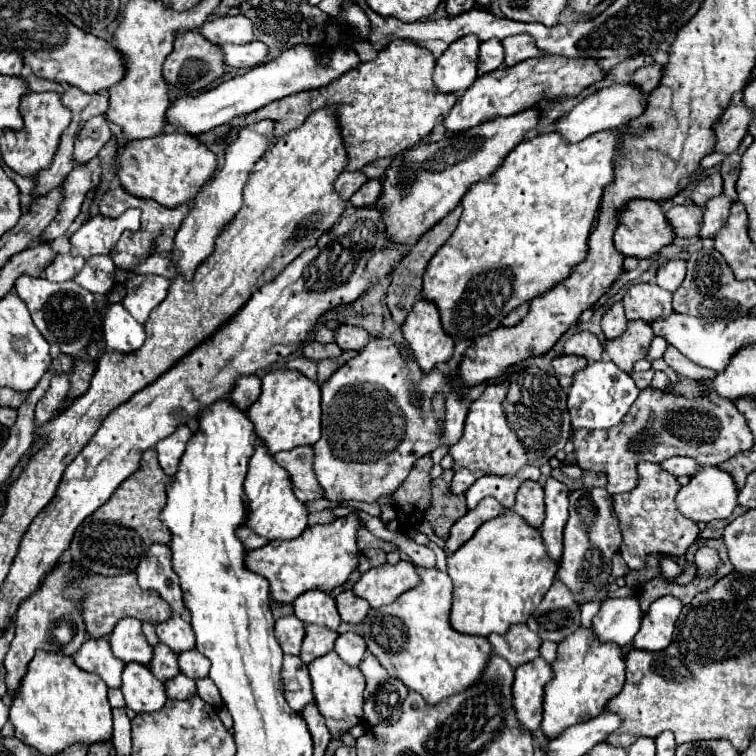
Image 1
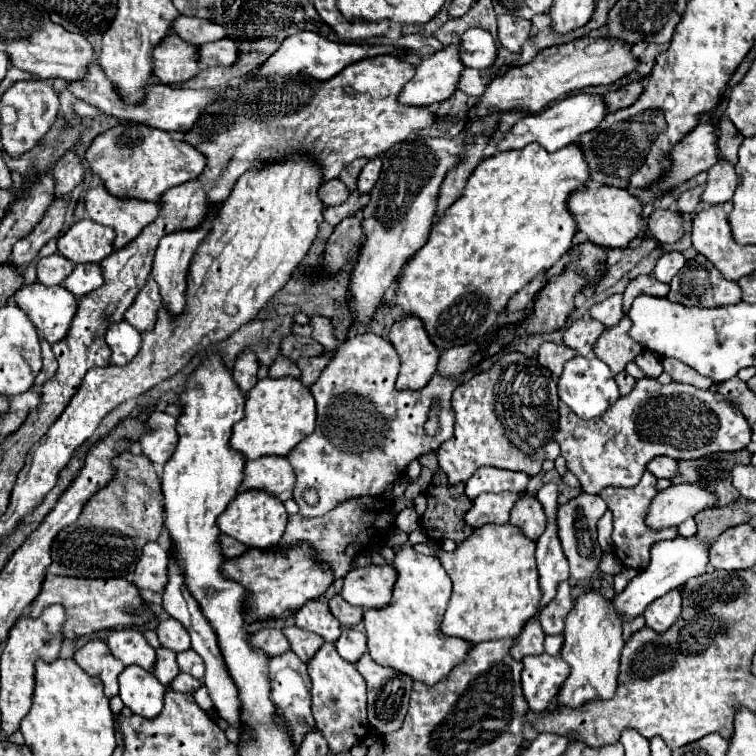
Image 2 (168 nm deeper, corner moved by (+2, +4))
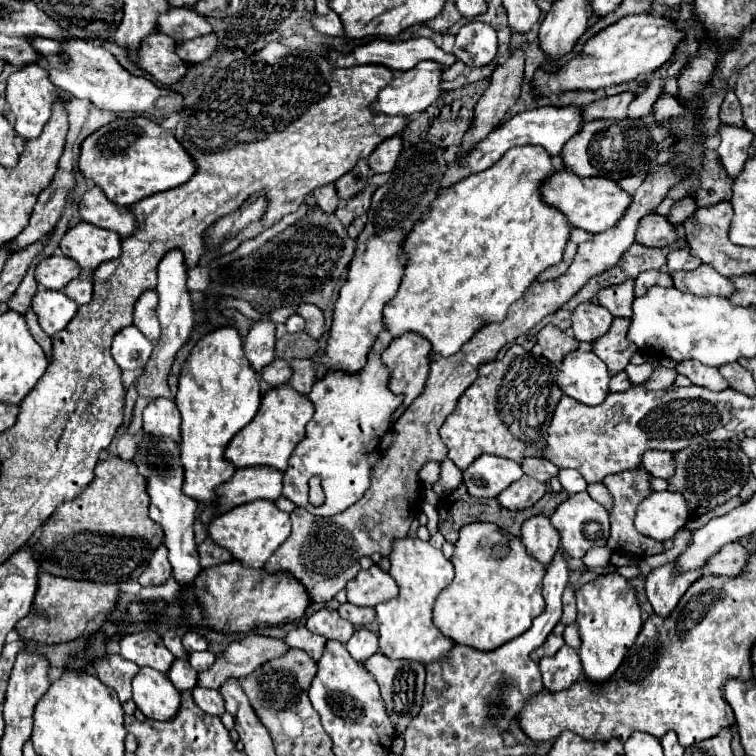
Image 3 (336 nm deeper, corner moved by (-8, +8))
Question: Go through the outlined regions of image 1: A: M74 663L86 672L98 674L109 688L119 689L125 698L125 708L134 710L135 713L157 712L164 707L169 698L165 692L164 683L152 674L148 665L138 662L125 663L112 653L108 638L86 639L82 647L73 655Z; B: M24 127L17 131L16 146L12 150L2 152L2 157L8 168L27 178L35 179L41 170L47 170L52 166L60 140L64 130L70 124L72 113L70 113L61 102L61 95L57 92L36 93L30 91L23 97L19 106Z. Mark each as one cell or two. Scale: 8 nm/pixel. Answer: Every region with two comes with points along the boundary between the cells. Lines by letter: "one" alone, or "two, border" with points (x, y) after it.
A: two, border (125, 663), (120, 674), (119, 688)
B: one

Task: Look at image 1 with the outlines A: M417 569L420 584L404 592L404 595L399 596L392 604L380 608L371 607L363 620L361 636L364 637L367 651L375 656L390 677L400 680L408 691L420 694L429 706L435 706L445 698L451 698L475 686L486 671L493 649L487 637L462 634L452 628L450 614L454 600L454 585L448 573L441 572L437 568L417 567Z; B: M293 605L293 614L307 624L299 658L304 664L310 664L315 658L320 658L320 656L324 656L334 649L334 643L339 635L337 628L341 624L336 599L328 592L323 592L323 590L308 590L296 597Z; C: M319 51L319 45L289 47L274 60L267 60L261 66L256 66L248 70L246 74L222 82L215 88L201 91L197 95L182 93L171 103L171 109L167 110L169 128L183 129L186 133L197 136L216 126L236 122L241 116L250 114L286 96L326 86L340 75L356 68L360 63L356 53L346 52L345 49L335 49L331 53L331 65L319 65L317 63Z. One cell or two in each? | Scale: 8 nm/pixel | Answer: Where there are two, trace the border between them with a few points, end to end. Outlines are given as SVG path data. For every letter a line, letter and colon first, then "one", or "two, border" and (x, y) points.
A: one
B: two, border (307, 625), (309, 623), (320, 623), (336, 630)
C: one

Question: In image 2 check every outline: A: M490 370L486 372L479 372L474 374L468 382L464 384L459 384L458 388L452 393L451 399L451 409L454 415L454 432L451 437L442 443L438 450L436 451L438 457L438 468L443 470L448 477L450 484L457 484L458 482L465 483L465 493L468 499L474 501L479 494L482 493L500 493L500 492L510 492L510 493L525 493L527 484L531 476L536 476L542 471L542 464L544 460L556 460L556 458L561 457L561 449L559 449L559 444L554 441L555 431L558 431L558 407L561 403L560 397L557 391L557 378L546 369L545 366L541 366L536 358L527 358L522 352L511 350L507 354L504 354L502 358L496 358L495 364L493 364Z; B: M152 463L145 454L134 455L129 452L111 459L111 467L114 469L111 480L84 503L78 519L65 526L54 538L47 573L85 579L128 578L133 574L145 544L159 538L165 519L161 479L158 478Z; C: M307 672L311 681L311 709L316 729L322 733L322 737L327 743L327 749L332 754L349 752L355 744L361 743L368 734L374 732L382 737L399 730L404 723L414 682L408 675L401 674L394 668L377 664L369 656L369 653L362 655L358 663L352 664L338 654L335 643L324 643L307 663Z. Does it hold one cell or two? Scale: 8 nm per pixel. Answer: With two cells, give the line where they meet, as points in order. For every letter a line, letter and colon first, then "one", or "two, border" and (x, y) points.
A: two, border (530, 476), (524, 471), (481, 466), (464, 482)
B: one
C: two, border (355, 664), (357, 671), (365, 681), (366, 714), (372, 731)

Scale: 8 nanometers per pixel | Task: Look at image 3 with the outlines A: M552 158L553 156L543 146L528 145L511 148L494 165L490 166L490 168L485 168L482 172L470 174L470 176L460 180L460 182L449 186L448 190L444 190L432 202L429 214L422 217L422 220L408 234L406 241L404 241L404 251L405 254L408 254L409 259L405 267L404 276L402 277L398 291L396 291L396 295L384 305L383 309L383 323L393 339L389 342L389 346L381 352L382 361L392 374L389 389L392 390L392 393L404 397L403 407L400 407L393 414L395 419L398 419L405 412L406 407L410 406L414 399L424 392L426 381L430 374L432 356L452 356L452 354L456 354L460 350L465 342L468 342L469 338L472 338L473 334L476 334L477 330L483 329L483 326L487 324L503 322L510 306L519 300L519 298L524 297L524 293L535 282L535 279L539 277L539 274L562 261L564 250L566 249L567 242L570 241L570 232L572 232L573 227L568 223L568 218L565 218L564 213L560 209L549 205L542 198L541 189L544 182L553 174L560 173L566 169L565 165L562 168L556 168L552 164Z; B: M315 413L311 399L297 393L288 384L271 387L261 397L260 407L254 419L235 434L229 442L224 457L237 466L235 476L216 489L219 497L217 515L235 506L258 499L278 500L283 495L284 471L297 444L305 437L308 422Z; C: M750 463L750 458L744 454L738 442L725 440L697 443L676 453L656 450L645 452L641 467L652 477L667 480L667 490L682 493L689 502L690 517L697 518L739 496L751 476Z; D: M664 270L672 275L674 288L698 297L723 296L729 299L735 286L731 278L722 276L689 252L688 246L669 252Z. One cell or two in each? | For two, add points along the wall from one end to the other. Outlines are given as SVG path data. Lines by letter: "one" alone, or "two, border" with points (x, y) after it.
A: two, border (393, 338), (406, 331), (416, 331), (431, 344), (432, 355)
B: two, border (237, 469), (249, 465), (265, 464), (283, 471)
C: two, border (673, 453), (675, 470), (667, 481)
D: two, border (702, 264), (693, 269), (674, 271), (671, 274)

